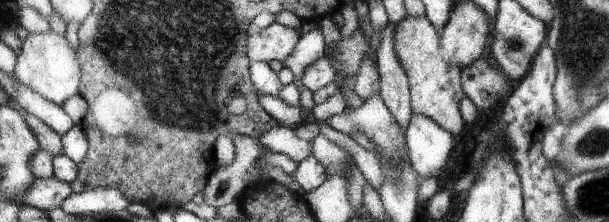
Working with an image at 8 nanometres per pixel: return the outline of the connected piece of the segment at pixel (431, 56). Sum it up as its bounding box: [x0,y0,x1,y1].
[393,16,464,135]

